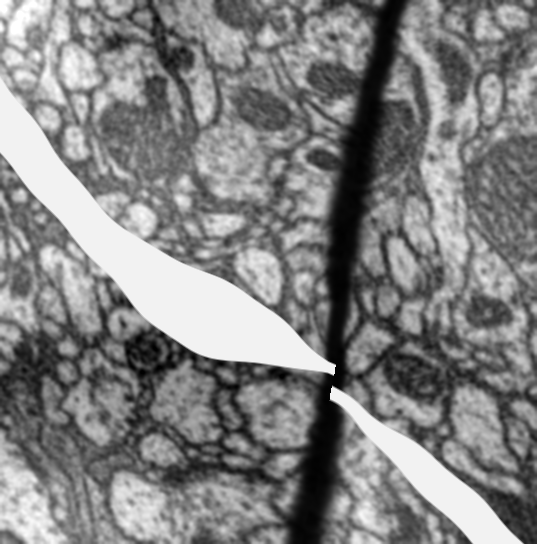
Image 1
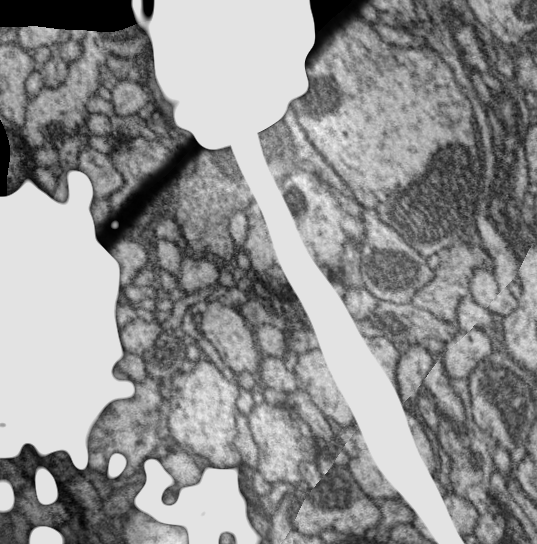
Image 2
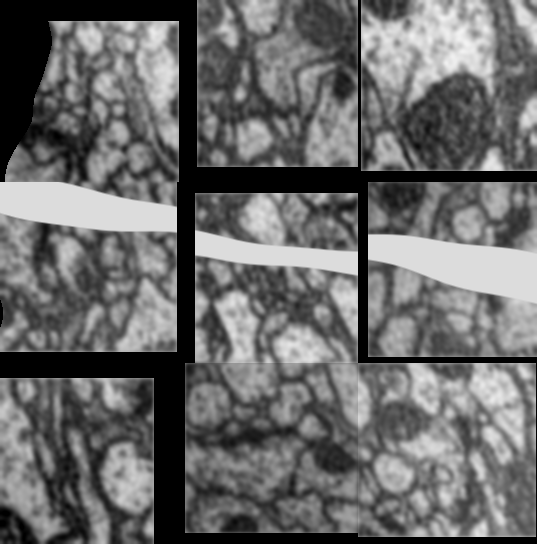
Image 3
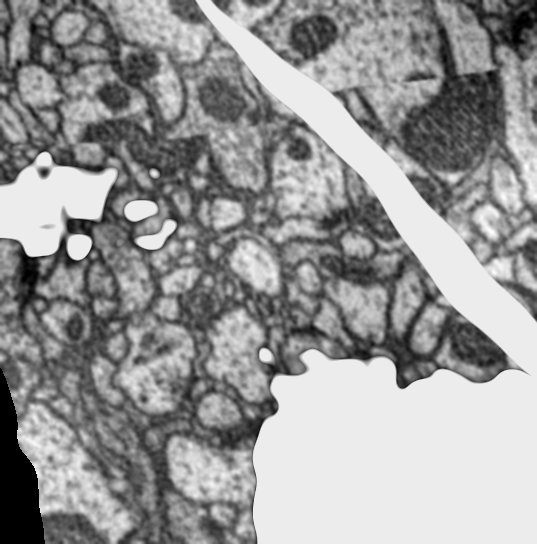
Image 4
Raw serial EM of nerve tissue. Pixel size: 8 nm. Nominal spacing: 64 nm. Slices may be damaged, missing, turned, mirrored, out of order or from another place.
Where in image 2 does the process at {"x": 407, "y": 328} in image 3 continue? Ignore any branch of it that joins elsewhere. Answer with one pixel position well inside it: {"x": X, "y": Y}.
{"x": 468, "y": 346}

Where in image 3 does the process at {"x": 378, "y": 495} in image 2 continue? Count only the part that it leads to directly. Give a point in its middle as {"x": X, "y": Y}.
{"x": 357, "y": 392}

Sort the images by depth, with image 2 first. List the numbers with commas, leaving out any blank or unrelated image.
2, 1, 4, 3

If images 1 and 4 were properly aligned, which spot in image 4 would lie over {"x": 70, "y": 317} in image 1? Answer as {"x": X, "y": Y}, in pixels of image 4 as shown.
{"x": 121, "y": 287}

